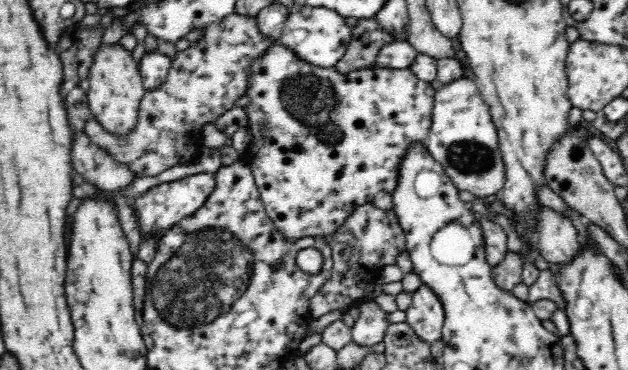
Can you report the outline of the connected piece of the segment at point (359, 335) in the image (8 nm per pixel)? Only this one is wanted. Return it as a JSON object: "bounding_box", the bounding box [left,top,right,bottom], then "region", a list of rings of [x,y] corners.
{"bounding_box":[352,301,391,346],"region":[[[364,301],[359,306],[359,317],[355,321],[352,327],[352,341],[356,341],[360,346],[374,346],[374,344],[380,344],[385,339],[388,325],[391,323],[388,318],[388,312],[380,308],[380,305],[376,301]]]}

